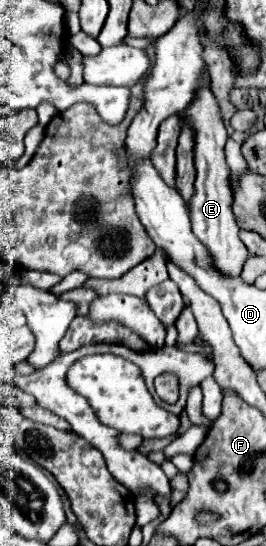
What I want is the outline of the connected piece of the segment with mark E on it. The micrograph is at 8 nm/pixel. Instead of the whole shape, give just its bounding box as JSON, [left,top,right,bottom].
[186,88,248,276]

